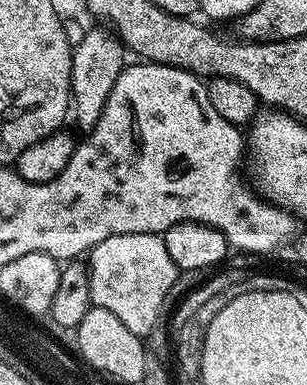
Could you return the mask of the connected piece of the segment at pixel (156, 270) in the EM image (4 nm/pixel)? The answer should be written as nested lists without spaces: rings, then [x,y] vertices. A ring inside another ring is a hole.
[[[152,232],[120,234],[104,238],[88,253],[92,304],[116,314],[132,334],[143,338],[158,324],[162,307],[180,277],[180,270],[168,254],[168,246],[161,235]]]

